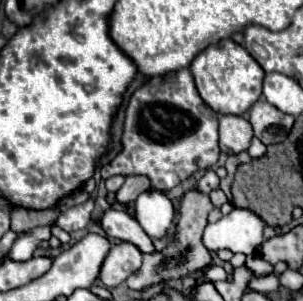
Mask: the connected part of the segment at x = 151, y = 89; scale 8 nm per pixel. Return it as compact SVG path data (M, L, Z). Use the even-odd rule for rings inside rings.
M181 69L175 73L167 73L161 77L151 77L143 87L139 87L129 99L125 113L125 131L123 131L123 151L109 165L101 167L103 179L113 175L147 175L151 179L153 189L173 189L181 181L185 181L195 171L211 169L219 159L219 143L217 143L217 113L199 97L193 75L189 69Z

